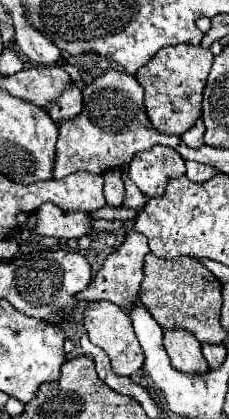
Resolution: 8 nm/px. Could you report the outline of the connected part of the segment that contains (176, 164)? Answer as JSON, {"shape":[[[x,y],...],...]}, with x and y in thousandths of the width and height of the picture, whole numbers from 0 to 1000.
{"shape":[[[677,346],[624,365],[598,365],[563,389],[563,427],[651,475],[703,470],[721,446],[790,418],[808,418],[799,375],[721,346]]]}

